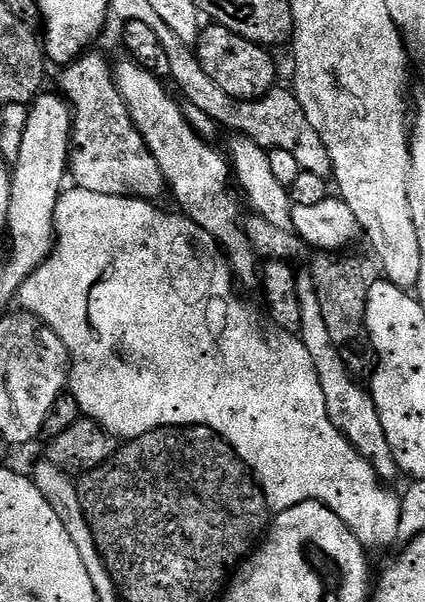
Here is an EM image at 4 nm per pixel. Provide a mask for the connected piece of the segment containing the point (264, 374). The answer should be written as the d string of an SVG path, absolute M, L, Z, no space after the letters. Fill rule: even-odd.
M74 186L72 189L66 189L61 193L61 199L57 202L55 209L55 225L53 226L53 247L48 259L43 265L39 265L39 269L35 269L35 273L31 273L31 277L27 277L27 281L23 281L19 292L19 307L20 310L27 315L34 315L41 323L49 327L59 337L59 341L63 341L63 345L67 349L71 360L71 378L67 384L68 390L75 397L75 401L79 401L79 409L82 416L86 419L94 419L97 424L104 429L116 435L118 440L128 441L130 439L138 439L143 433L151 433L160 427L209 427L217 435L222 436L235 449L237 456L244 461L246 467L253 472L254 478L260 484L262 491L265 494L265 500L269 505L270 512L286 511L287 509L295 509L295 505L300 503L321 503L324 507L329 507L339 517L339 521L343 521L351 529L351 533L355 533L355 537L361 546L366 549L372 547L389 547L398 542L399 537L399 519L401 513L401 502L399 495L392 491L392 486L386 485L383 480L375 473L375 469L367 462L364 457L347 441L347 437L343 437L343 433L339 433L339 429L335 429L335 425L331 421L331 417L327 417L327 401L323 401L323 385L319 385L319 373L315 373L315 361L311 361L311 353L307 353L307 349L302 345L300 338L289 337L286 343L268 343L265 340L263 332L257 328L257 319L249 312L249 307L243 300L237 296L238 288L235 286L235 276L233 270L229 267L229 260L226 259L224 250L217 242L209 236L203 229L199 229L193 222L185 218L180 213L168 215L165 211L160 211L157 208L156 202L148 199L138 199L128 195L108 195L107 193L91 193L87 189Z

